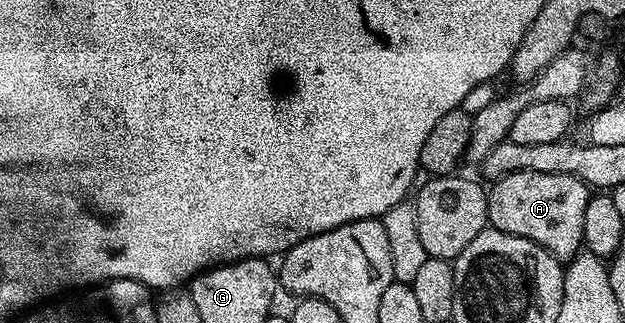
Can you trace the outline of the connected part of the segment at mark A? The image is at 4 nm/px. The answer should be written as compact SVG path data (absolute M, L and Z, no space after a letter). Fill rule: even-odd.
M517 171L490 186L487 219L490 228L537 243L561 263L568 263L584 248L585 207L592 190L573 175L541 175L541 171Z

